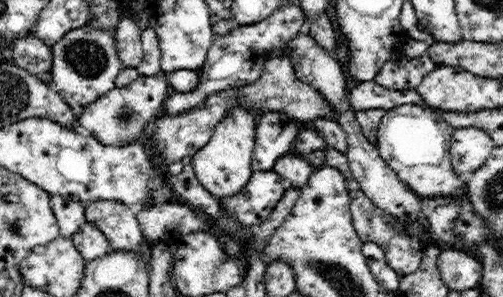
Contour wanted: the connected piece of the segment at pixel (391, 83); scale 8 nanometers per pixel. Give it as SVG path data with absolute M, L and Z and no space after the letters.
M400 52L381 67L374 80L375 83L393 91L414 90L425 75L436 67L427 52L417 58Z

